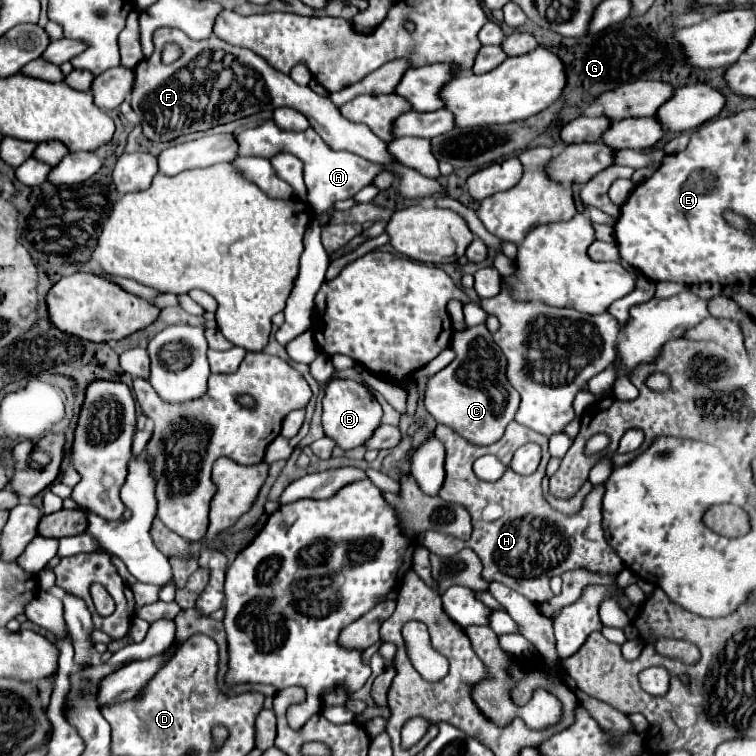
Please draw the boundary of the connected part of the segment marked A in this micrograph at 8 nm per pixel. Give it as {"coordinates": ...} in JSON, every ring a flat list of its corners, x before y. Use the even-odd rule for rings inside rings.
{"coordinates":[[272,119,254,127,254,129,244,129,242,133,234,135,236,143,238,143,238,157,266,157,272,159,278,153,290,153,294,157,298,157,304,163,304,183,308,189,308,203,316,213,324,213,328,211,336,201,344,201,354,197,362,187,370,185,370,179,374,179,374,175,378,175,382,171,382,167,374,167,374,163,366,163,366,159,352,155,348,151,334,151,330,149,326,143,322,143,322,139,318,139,318,133,308,127,306,131,284,131,280,129]]}

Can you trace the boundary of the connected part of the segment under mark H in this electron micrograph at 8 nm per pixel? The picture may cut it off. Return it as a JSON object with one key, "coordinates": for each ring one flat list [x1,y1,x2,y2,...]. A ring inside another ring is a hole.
{"coordinates":[[512,421,504,437,490,447,474,447,472,443,466,443,466,439,458,437,456,431,442,425,436,427,434,435,442,441,446,449,446,481,442,485,444,489,440,491,440,497,444,501,452,501,468,509,468,513,472,515,474,531,470,541,461,541,445,533,441,534,440,531,425,531,417,537,417,541,430,553,450,559,462,549,472,547,482,559,482,577,486,581,500,581,512,587,514,591,522,593,532,603,552,599,554,593,552,589,548,589,550,577,562,575,568,569,588,567,596,571,600,565,602,573,620,573,624,569,622,559,608,545,602,531,602,485,592,489,592,493,586,497,582,511,572,517,554,511,544,501,540,489,540,475,544,475,546,463,550,459,546,437,530,431,528,427,516,421],[526,443,538,443,542,447,542,461,532,475,518,475,510,469,510,461,516,449],[486,453,496,455,506,465,504,475,494,483,480,481,472,471,472,463]]}

